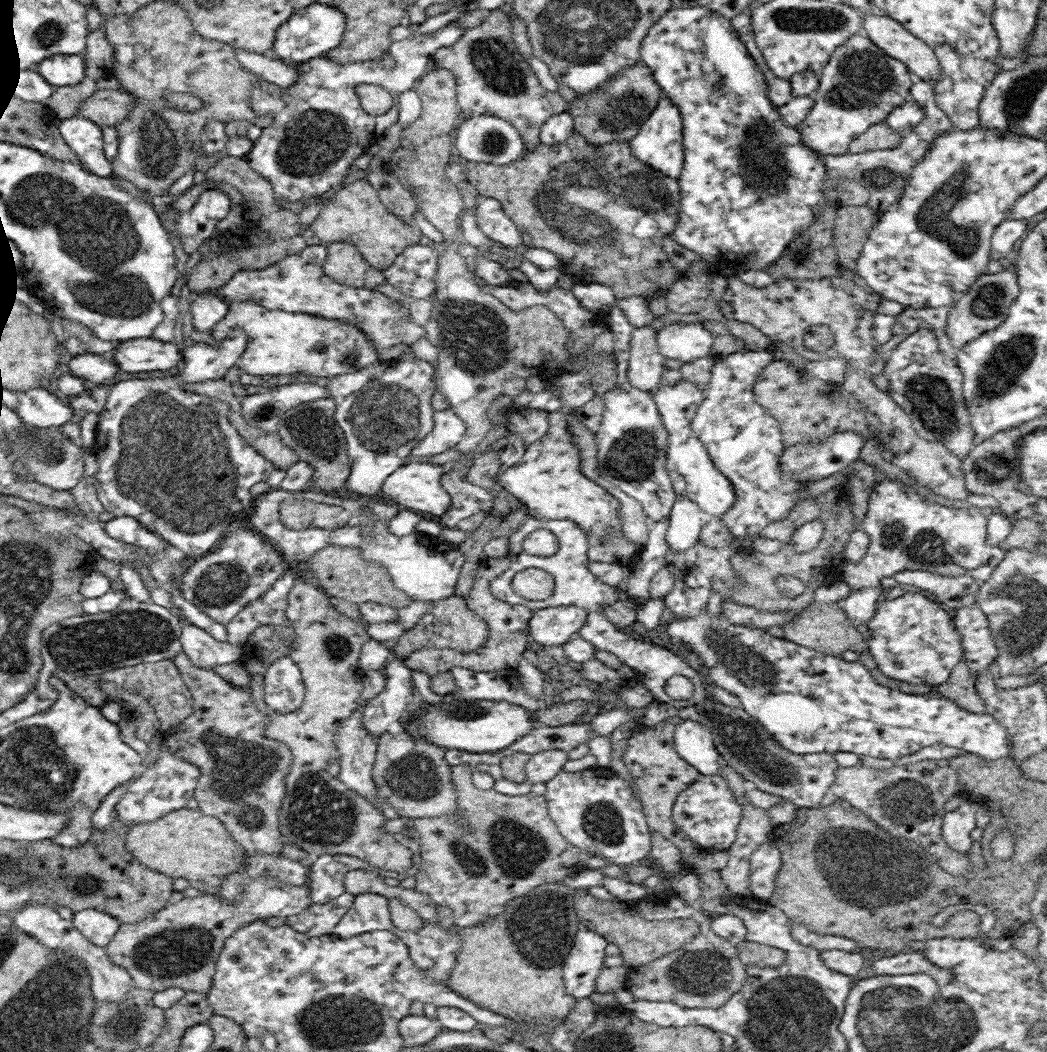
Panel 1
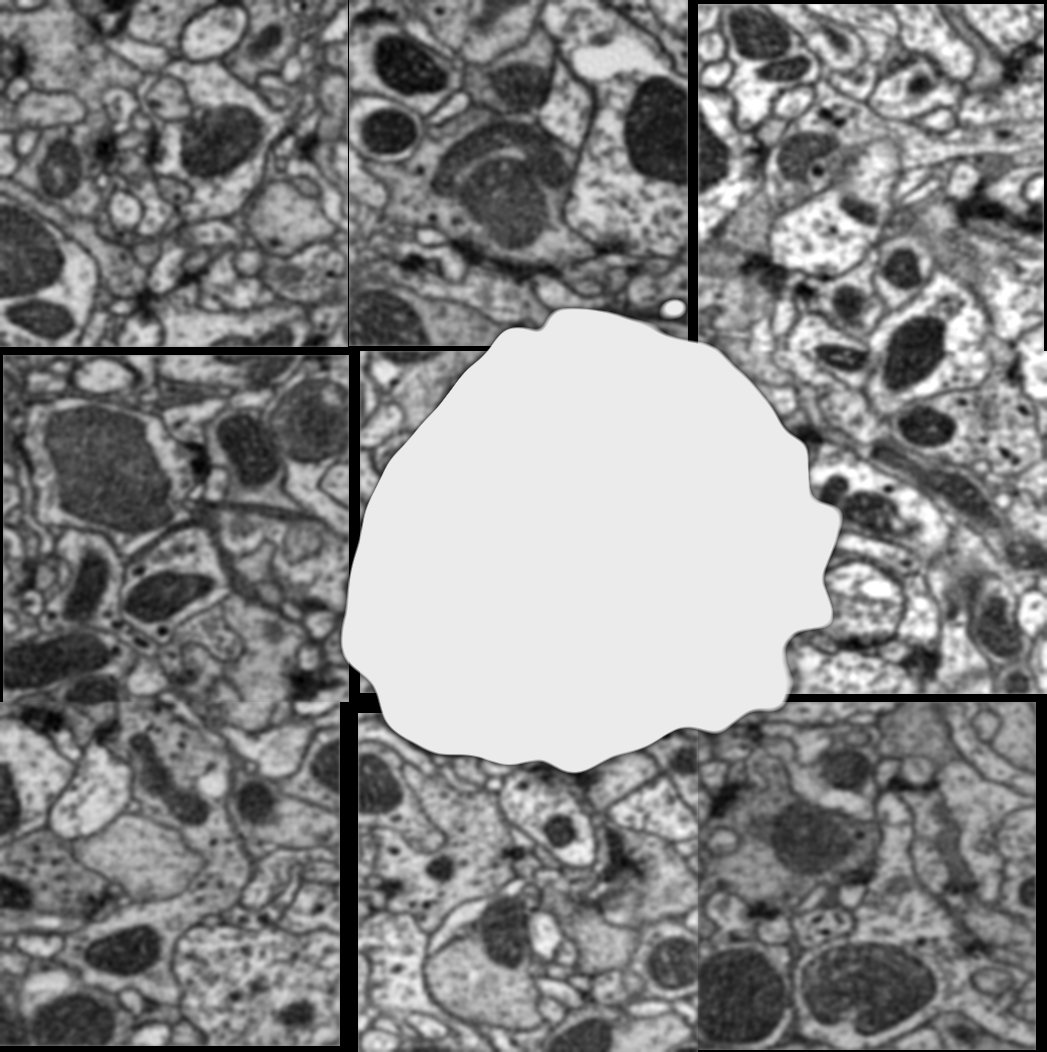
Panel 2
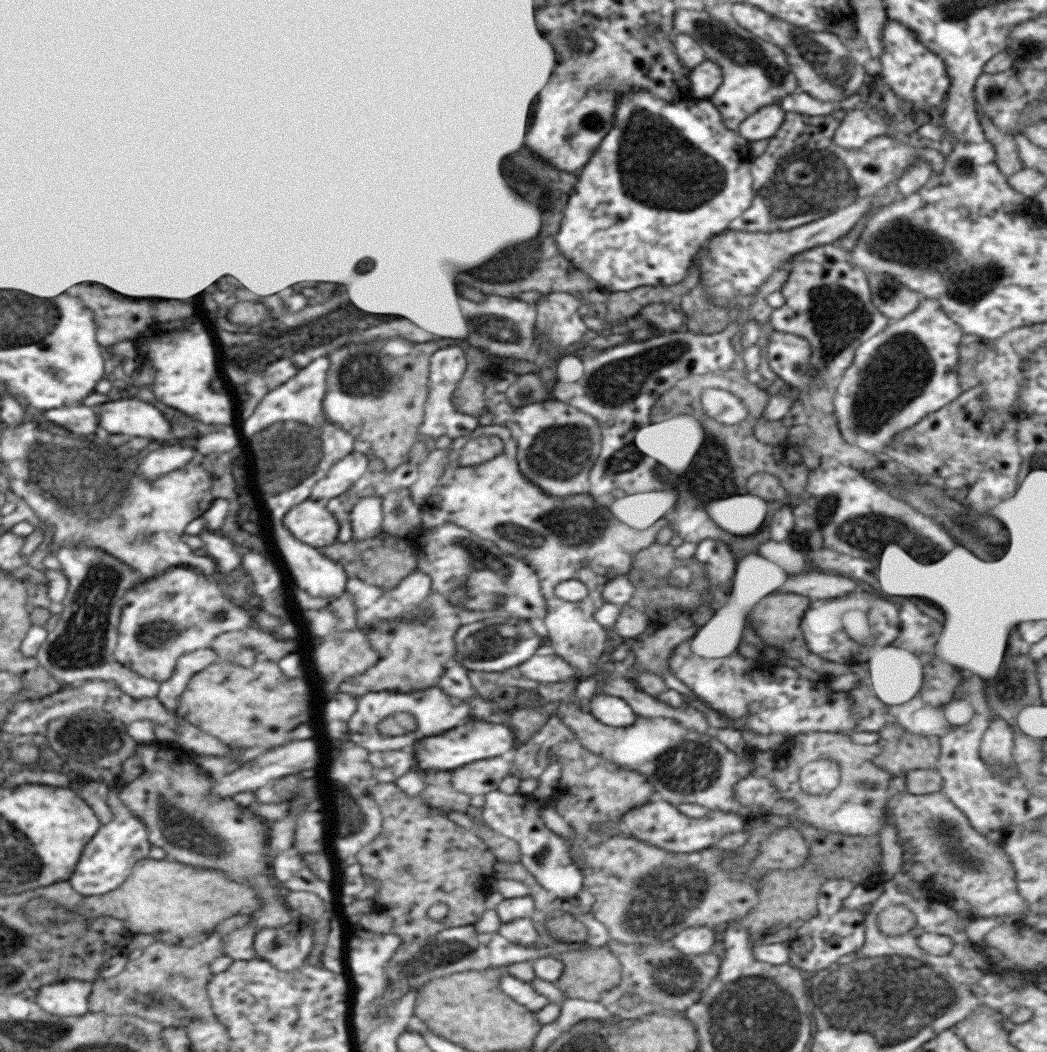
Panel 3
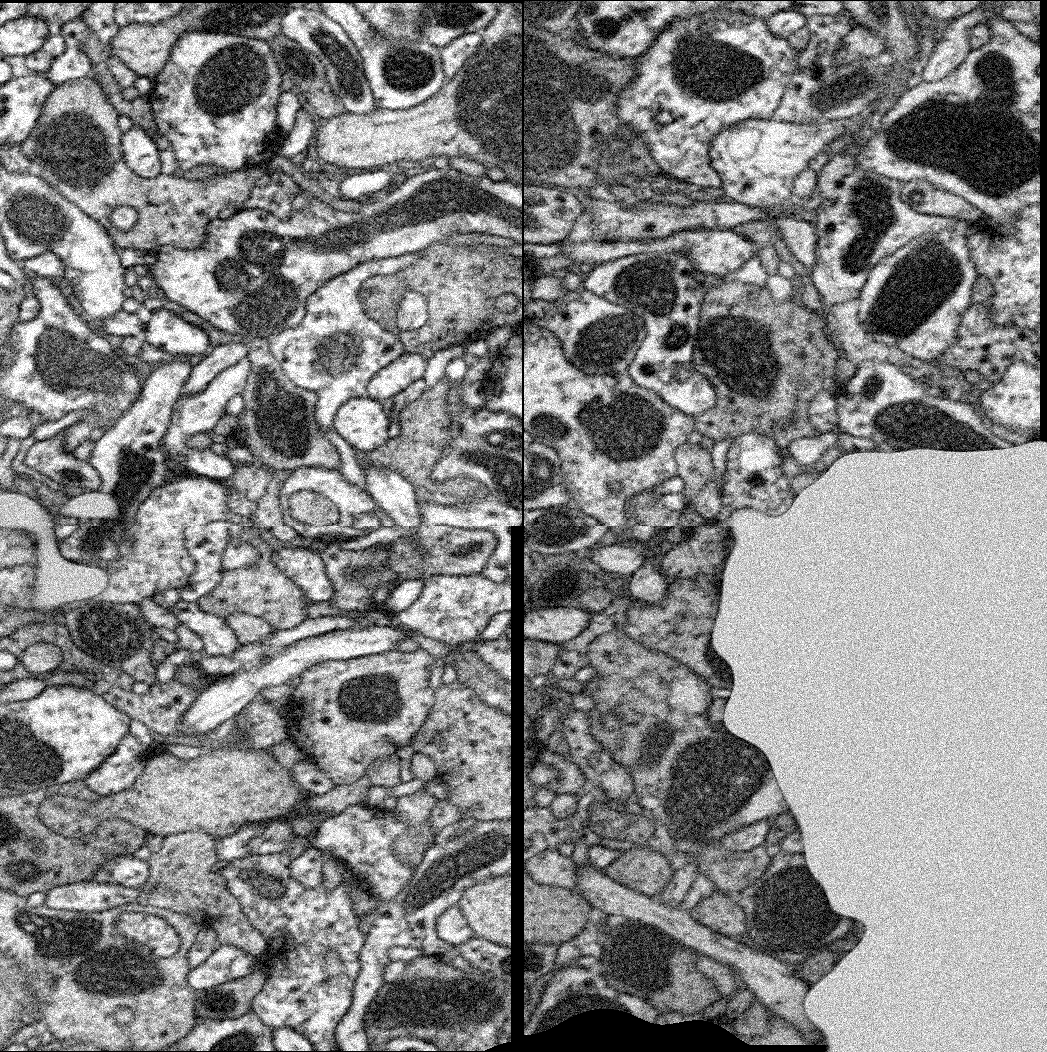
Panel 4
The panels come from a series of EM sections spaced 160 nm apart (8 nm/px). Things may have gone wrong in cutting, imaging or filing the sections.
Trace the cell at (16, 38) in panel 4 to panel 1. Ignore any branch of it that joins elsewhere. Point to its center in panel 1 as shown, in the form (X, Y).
(63, 70)

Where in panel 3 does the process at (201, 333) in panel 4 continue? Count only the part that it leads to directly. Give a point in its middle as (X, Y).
(130, 416)

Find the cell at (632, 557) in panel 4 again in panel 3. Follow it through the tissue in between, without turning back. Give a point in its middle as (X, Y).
(544, 669)

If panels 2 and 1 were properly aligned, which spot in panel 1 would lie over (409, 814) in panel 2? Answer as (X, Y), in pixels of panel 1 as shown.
(450, 809)

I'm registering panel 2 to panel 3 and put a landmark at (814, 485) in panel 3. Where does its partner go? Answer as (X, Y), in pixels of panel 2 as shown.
(827, 464)

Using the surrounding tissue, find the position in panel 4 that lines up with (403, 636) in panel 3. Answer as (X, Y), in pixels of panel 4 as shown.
(457, 526)

